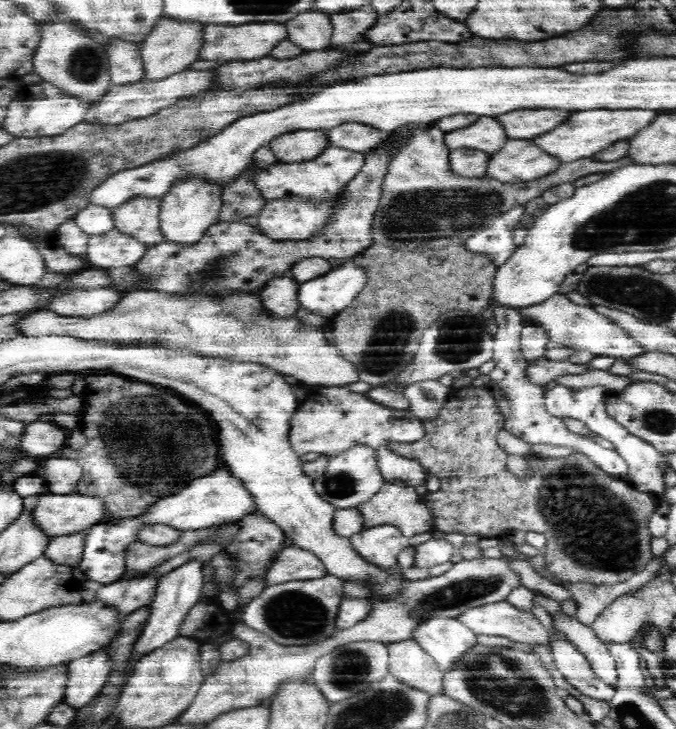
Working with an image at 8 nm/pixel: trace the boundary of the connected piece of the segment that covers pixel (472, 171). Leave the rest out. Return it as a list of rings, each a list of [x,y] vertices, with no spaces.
[[[464,147],[451,152],[450,167],[452,167],[454,175],[482,178],[488,172],[492,157],[493,154],[490,154],[490,152]]]

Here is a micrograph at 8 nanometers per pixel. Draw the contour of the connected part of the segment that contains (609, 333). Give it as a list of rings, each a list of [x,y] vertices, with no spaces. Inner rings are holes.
[[[556,293],[544,302],[529,308],[518,309],[523,322],[531,322],[543,328],[552,342],[557,342],[574,351],[588,351],[595,355],[611,356],[615,359],[640,357],[646,352],[636,339],[632,338],[623,328],[614,324],[608,317],[598,314],[592,305],[572,303],[564,294]]]

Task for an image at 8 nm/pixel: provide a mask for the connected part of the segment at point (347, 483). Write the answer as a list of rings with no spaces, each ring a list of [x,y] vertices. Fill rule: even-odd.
[[[356,445],[345,452],[331,456],[324,474],[313,481],[313,487],[322,500],[337,509],[347,509],[368,502],[385,481],[378,469],[378,455],[374,449],[366,445]]]

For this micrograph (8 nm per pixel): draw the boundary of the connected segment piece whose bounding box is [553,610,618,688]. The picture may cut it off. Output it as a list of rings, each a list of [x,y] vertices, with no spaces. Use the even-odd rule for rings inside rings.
[[[562,610],[560,614],[554,616],[553,622],[556,629],[588,658],[596,677],[608,685],[614,685],[615,688],[615,682],[618,679],[616,662],[608,646],[598,641],[592,631],[592,626],[578,623],[576,616],[564,616]]]

